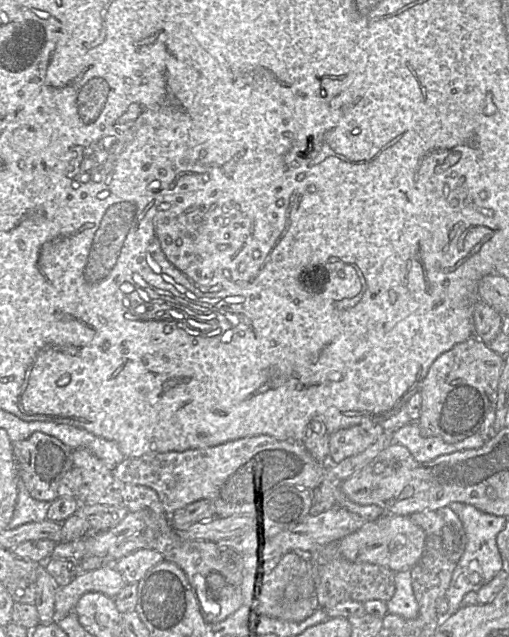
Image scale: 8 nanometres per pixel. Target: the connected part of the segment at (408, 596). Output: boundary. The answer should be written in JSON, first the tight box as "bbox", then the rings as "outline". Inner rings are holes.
{"bbox":[386,571,419,619],"outline":[[[410,571],[396,572],[394,581],[394,595],[386,602],[388,613],[405,619],[415,619],[419,606],[413,593]]]}

